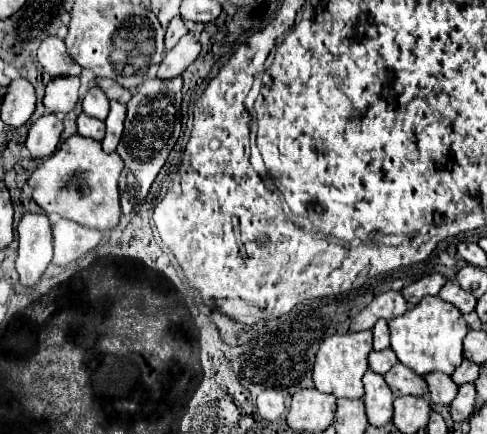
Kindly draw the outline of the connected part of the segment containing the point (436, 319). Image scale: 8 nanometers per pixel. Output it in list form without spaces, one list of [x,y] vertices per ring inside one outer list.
[[[440,297],[422,299],[416,307],[408,309],[404,315],[388,321],[390,327],[390,347],[398,355],[398,361],[410,367],[412,371],[426,375],[432,371],[448,373],[460,365],[462,357],[462,339],[468,333],[466,321],[456,307],[442,301]]]

